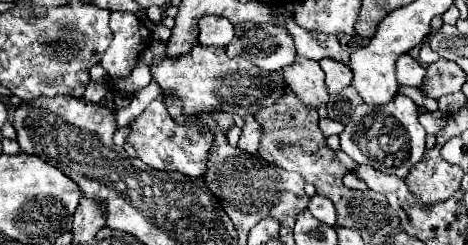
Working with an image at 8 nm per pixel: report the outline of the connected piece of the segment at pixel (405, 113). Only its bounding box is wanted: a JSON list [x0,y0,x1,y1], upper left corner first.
[340,96,426,178]

